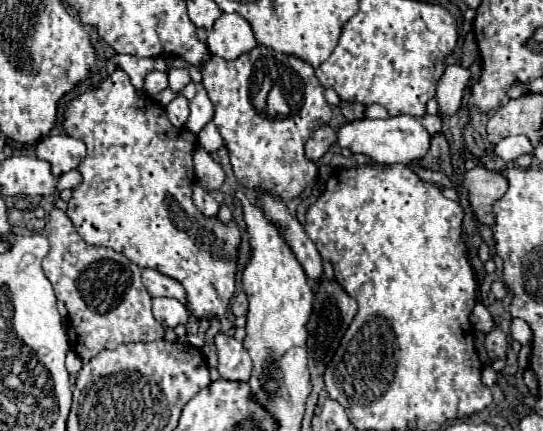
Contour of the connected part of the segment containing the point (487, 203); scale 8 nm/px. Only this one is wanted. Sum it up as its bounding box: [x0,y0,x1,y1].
[465,168,507,226]

